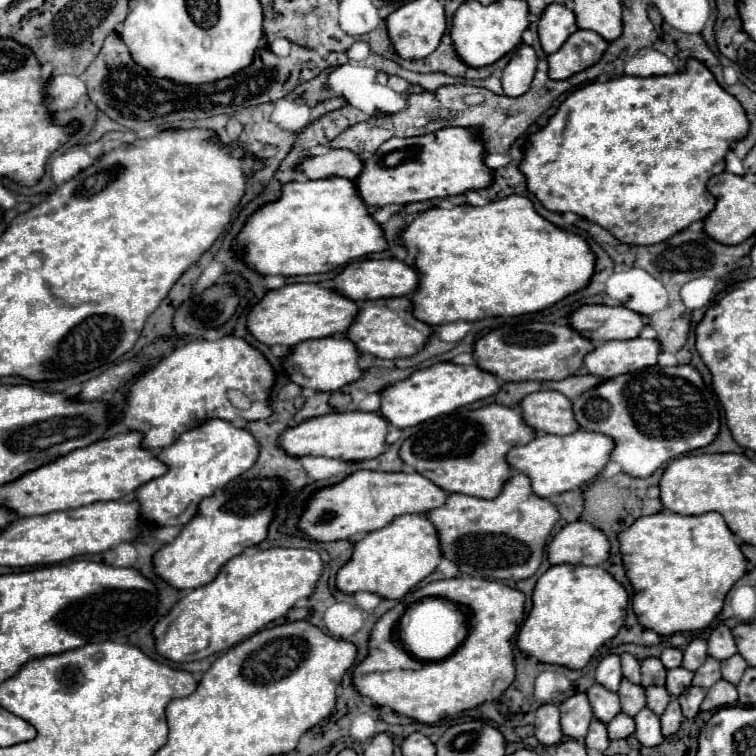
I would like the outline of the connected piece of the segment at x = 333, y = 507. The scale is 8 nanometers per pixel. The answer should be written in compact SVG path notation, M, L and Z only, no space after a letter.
M359 469L337 485L329 485L311 493L305 511L299 517L299 531L313 541L339 541L359 533L369 533L391 523L393 517L405 513L425 513L441 507L447 493L419 473L385 473Z

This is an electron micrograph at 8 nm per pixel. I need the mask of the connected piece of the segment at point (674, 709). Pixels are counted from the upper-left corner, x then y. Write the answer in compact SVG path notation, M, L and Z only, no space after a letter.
M671 701L669 707L665 709L665 713L661 715L661 731L665 737L673 735L679 731L679 725L683 721L683 713L681 713L681 707L677 701Z

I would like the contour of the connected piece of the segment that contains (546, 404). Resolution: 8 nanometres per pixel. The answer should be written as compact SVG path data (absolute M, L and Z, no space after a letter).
M541 390L529 393L521 403L521 417L535 433L553 433L553 435L569 435L579 429L571 401L553 390Z

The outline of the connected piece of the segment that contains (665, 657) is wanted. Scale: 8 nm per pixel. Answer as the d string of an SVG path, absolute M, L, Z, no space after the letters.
M667 647L667 649L663 649L663 653L661 653L661 661L663 661L663 665L665 665L667 669L681 667L681 663L683 663L683 653L681 653L679 649L675 649L675 647Z

